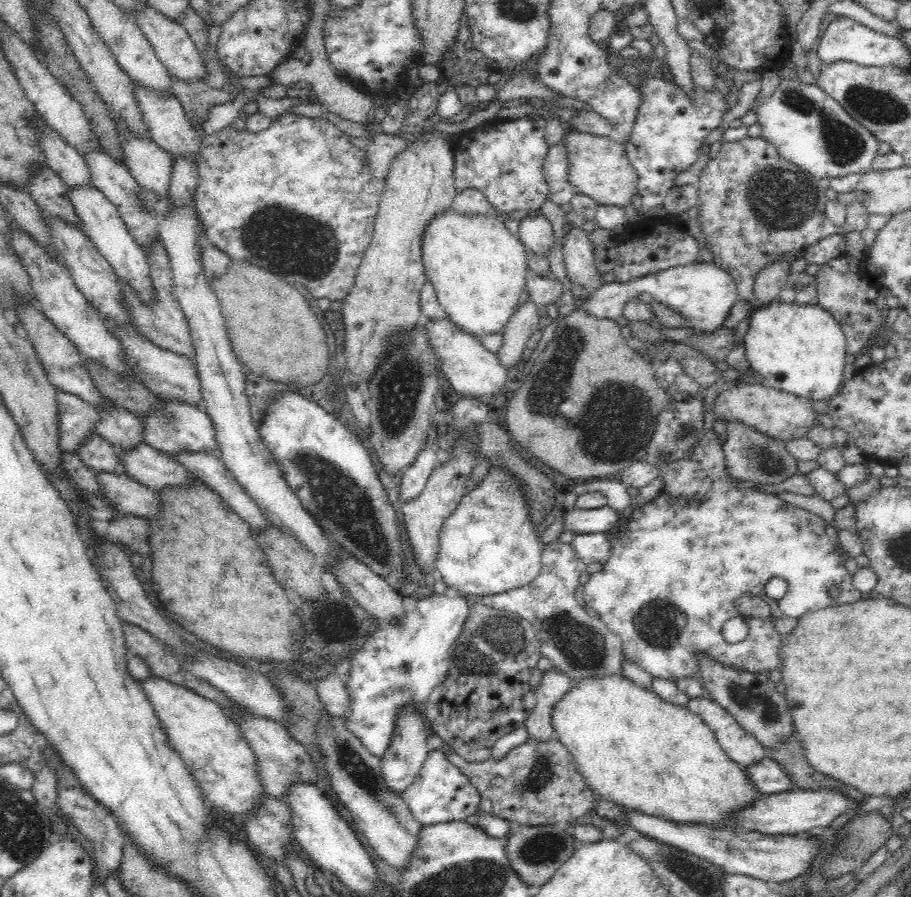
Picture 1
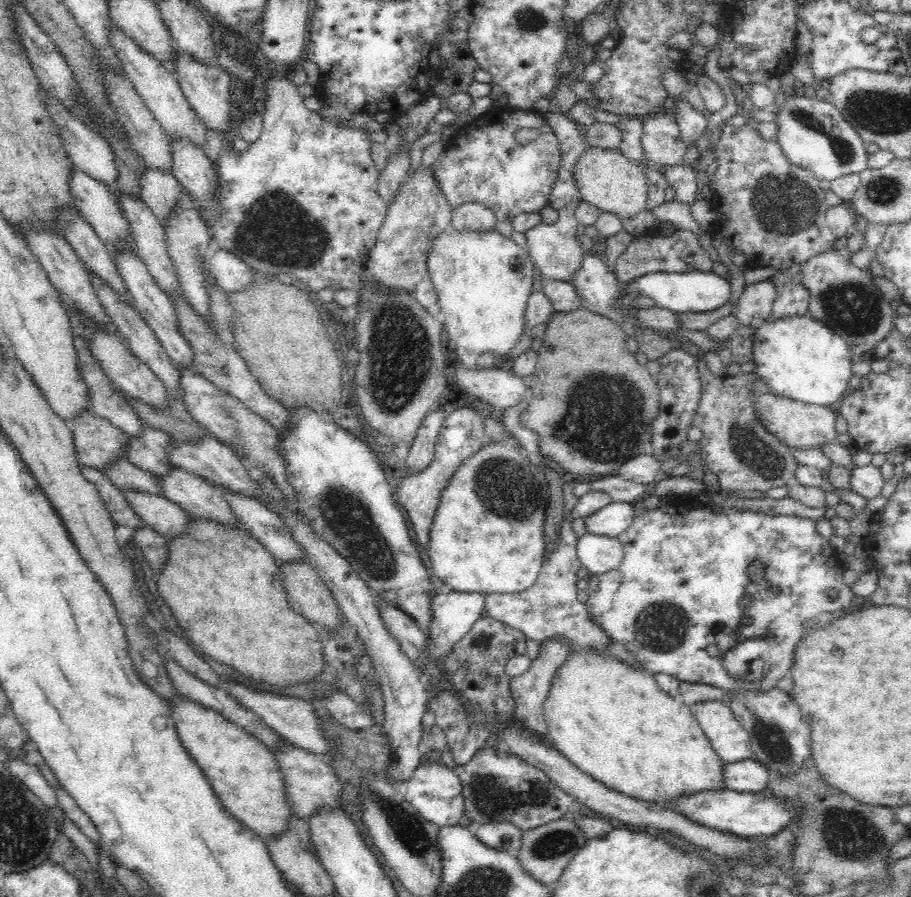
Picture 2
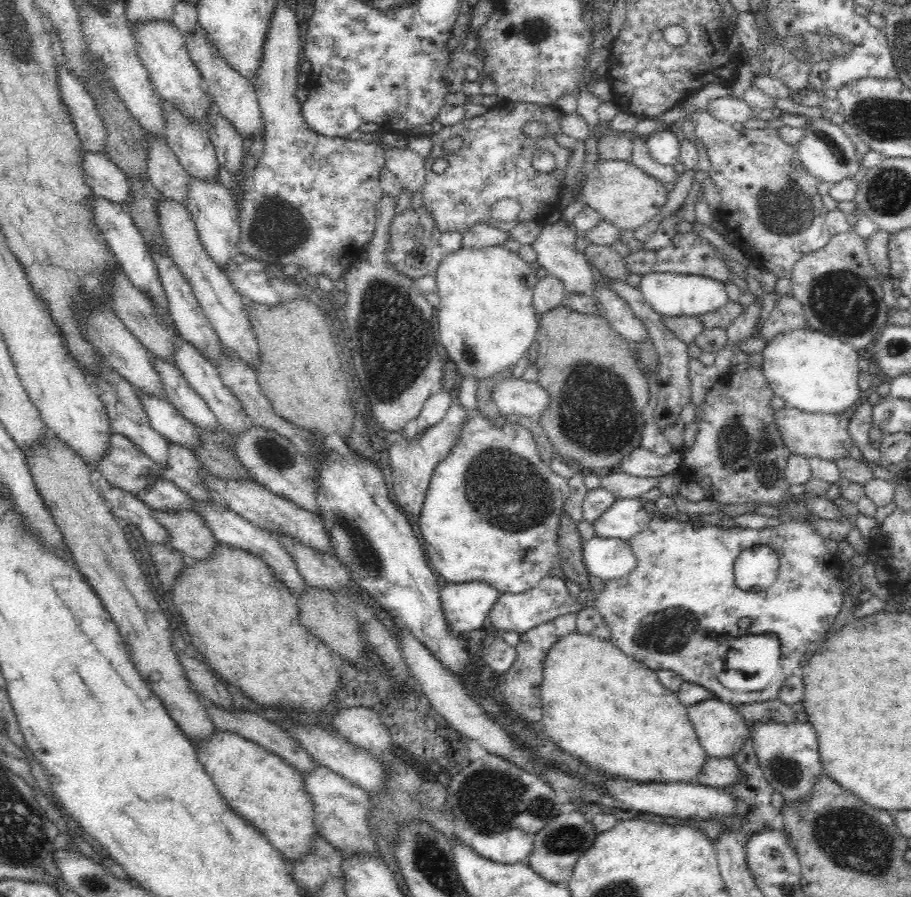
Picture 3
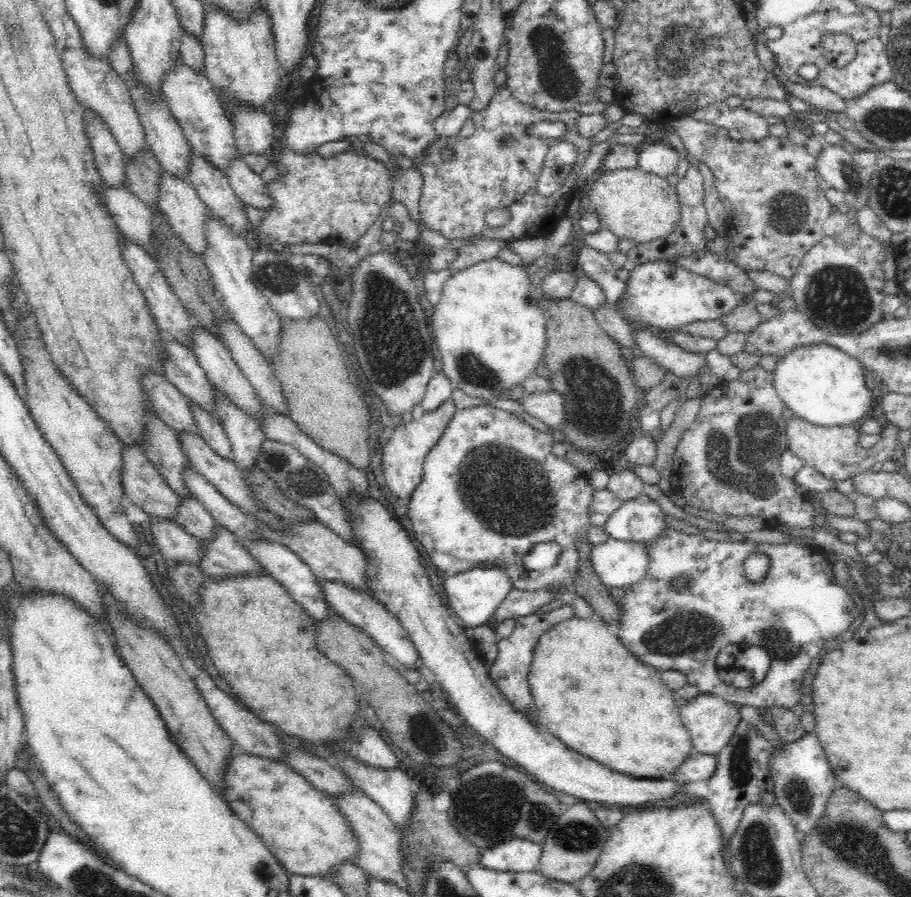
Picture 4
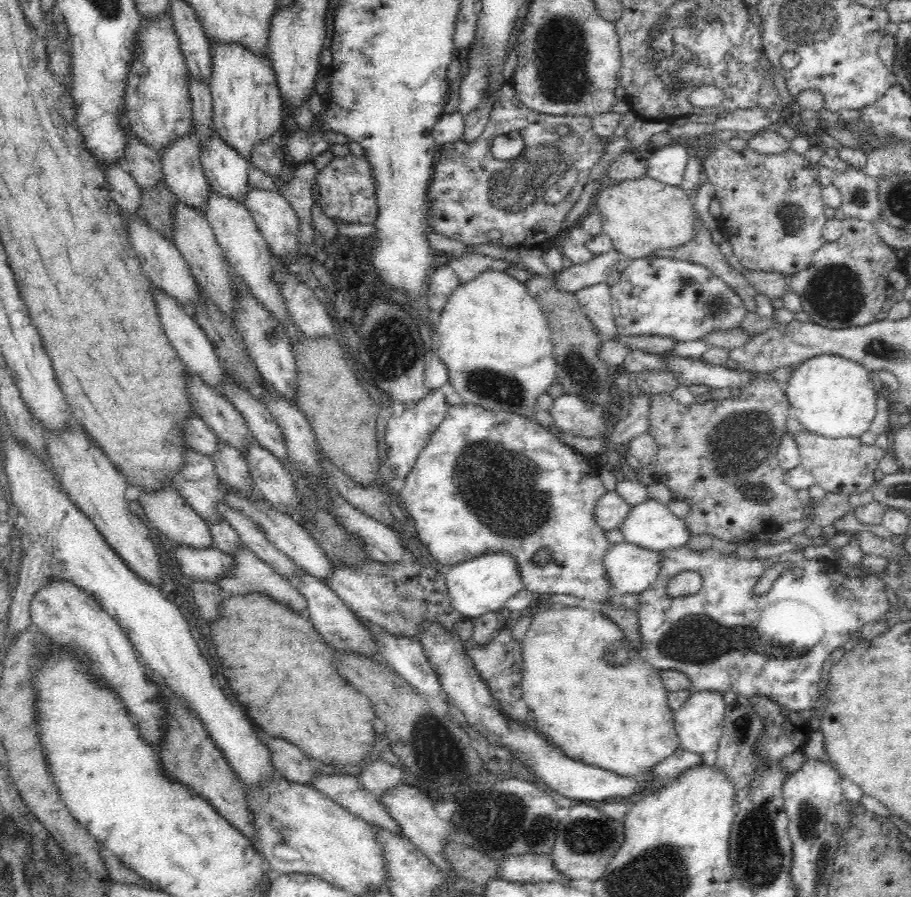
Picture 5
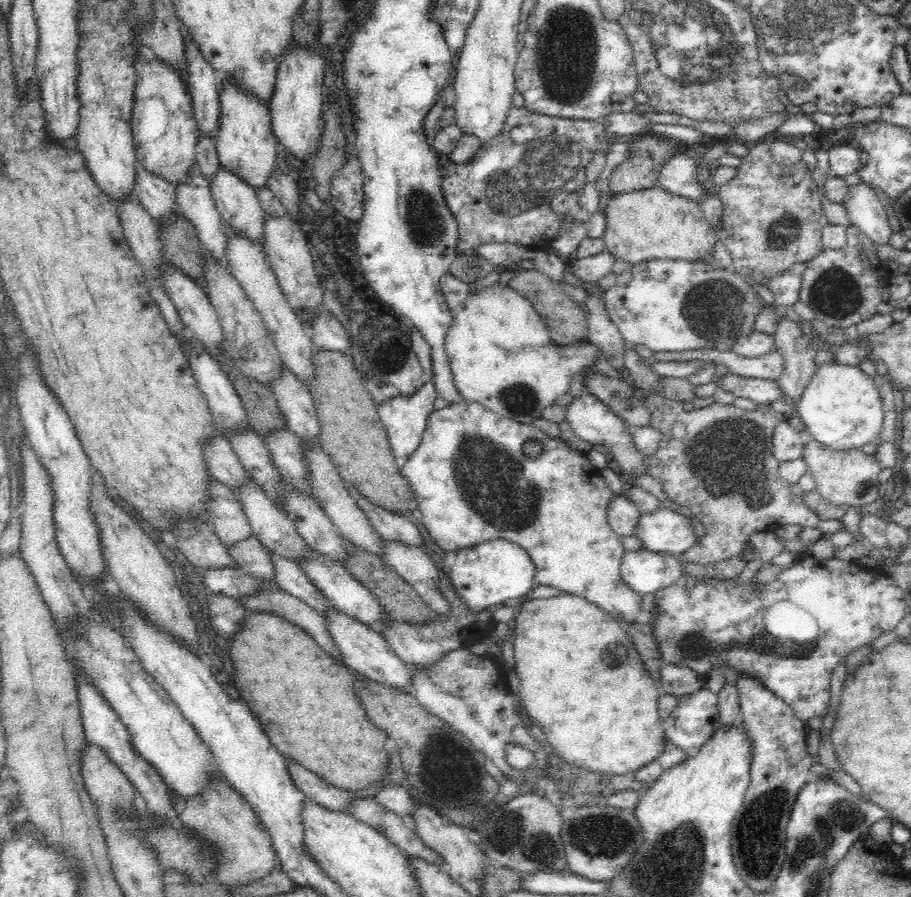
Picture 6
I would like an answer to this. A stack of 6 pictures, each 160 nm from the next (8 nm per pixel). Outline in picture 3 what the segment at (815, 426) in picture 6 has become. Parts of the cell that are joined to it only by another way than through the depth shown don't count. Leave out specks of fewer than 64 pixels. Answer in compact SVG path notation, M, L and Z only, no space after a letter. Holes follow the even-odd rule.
M806 327L785 333L780 333L772 339L763 350L763 375L769 382L775 396L785 401L788 408L796 408L808 413L840 414L848 408L853 408L864 396L858 387L859 358L852 345L841 341L834 336L828 336L820 331Z

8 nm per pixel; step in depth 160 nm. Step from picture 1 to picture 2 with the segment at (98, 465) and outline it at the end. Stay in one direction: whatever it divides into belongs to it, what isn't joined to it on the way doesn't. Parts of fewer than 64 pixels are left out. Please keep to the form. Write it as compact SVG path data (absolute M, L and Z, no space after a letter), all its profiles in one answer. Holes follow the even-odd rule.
M119 458L109 469L103 471L120 490L134 490L165 497L159 477L138 468L128 459Z

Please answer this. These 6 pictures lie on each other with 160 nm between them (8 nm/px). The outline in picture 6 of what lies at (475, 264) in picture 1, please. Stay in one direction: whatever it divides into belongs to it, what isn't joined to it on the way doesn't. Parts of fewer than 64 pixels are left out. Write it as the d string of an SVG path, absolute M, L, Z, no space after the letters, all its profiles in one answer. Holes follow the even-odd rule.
M498 282L478 292L469 293L446 333L445 351L449 356L456 388L464 400L483 404L499 416L522 424L542 418L544 409L558 403L560 396L569 392L575 376L584 369L594 368L594 361L601 356L600 349L590 342L565 346L556 344L532 303L516 292L516 289L502 286Z

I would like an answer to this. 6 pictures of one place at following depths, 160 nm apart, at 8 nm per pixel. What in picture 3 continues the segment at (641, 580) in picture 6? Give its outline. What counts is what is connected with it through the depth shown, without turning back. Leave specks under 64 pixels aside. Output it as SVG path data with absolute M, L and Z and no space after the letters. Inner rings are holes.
M595 536L585 540L583 558L588 575L604 582L628 576L636 568L636 555L629 541Z

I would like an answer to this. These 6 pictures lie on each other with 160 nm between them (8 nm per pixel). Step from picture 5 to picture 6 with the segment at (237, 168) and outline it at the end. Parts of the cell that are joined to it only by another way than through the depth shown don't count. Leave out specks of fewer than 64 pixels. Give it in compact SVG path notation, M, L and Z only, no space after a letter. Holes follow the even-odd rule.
M221 168L213 176L210 187L211 195L224 225L232 228L234 235L242 235L242 237L248 237L252 243L258 243L263 250L263 234L266 234L264 228L266 228L267 216L262 210L254 187L248 185L238 175Z

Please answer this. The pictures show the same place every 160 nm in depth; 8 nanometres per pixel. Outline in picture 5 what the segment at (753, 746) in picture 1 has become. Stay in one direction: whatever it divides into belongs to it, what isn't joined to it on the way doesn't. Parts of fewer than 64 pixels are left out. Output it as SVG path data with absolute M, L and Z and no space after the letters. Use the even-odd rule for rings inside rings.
M692 690L682 707L674 712L674 733L678 735L680 748L699 755L717 750L723 735L725 709L726 704L722 693Z

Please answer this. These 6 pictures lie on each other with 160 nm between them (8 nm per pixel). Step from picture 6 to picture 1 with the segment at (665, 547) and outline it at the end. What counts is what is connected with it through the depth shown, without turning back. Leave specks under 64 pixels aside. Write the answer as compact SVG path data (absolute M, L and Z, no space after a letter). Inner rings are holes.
M608 505L592 510L573 507L566 510L563 525L566 530L580 534L608 533L614 530L620 517L621 513Z

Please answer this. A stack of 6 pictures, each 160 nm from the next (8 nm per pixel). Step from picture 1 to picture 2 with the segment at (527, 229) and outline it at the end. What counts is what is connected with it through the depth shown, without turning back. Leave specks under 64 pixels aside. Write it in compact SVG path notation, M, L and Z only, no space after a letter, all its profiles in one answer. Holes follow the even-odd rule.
M578 194L566 206L558 210L559 218L554 224L538 224L526 230L527 251L535 264L537 274L544 280L570 282L573 284L575 274L580 268L583 250L577 236L576 209L581 198Z

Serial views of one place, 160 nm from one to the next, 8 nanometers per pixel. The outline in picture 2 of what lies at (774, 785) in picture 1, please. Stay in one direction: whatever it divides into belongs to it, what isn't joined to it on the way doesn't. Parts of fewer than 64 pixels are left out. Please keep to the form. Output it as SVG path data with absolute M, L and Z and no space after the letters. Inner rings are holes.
M753 758L723 763L722 783L724 788L736 792L759 793L768 782L768 769Z

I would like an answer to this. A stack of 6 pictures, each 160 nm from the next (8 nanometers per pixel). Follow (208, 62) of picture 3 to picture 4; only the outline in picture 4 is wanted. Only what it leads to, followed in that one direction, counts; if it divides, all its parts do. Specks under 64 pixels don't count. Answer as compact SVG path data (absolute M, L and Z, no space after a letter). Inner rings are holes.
M234 106L231 126L241 156L270 156L276 124L268 114L249 106Z

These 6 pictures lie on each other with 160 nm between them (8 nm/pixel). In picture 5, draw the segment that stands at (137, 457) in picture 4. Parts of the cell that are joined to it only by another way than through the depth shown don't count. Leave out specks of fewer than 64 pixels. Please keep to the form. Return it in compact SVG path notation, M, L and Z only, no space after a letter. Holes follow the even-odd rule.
M166 483L161 489L154 492L141 493L137 498L148 520L168 539L176 545L199 549L214 547L209 524L185 501L185 498L178 492L173 484Z

